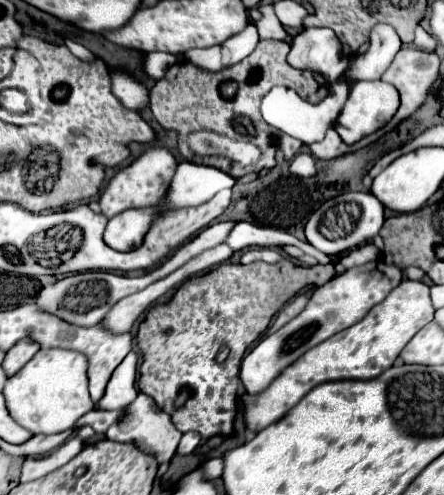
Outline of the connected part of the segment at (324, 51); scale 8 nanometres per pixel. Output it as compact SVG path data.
M304 29L292 41L288 63L336 81L348 67L340 57L340 41L332 29Z

